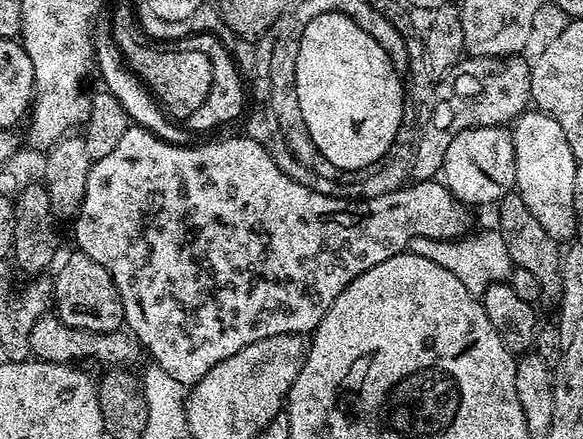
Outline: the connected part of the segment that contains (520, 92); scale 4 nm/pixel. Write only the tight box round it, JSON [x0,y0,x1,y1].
[413,56,532,182]

